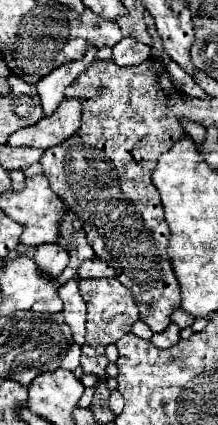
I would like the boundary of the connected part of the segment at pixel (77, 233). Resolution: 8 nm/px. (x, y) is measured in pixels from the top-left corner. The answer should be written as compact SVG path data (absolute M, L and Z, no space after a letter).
M65 208L65 220L61 220L61 232L59 232L59 240L57 240L71 256L71 262L69 266L57 276L57 282L59 284L67 284L69 280L73 278L79 278L77 276L77 268L89 258L93 260L95 258L95 252L93 248L87 244L87 238L85 238L85 232L81 228L81 222L77 220L77 216L73 216L73 212L69 208Z

